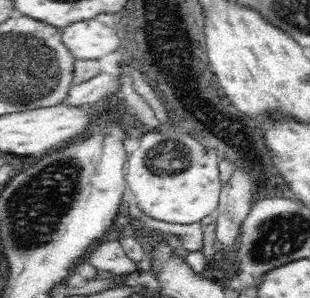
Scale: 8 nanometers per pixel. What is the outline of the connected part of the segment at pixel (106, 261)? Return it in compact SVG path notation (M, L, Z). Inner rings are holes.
M107 238L91 246L83 261L94 266L97 271L106 271L115 275L129 275L139 271L139 266L125 254L119 240Z

